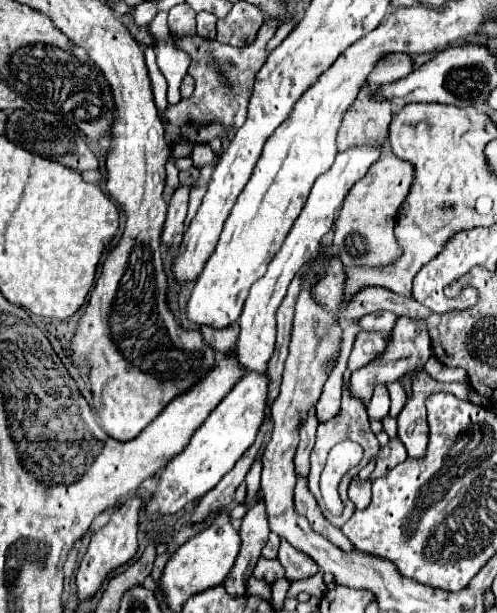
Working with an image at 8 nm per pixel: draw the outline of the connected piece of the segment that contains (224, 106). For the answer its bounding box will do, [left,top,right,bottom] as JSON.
[163,21,278,147]

